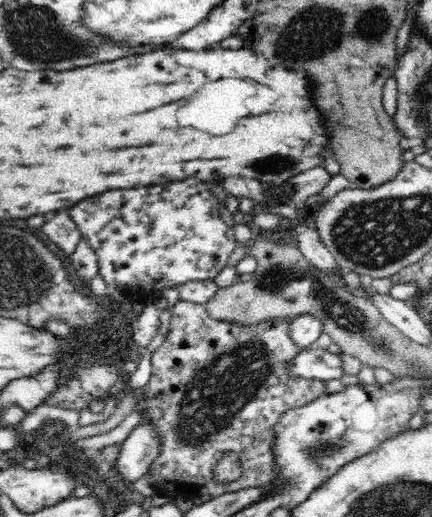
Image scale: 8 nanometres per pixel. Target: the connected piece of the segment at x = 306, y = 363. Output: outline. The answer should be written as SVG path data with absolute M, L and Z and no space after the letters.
M317 345L303 350L289 362L289 375L321 381L340 379L344 375L341 354L331 354Z

